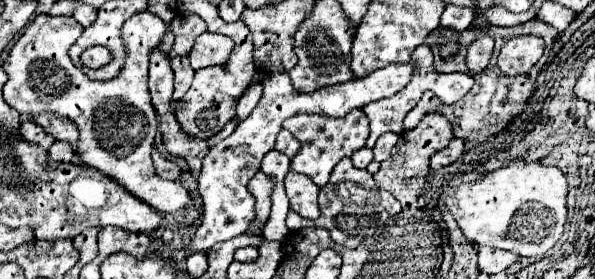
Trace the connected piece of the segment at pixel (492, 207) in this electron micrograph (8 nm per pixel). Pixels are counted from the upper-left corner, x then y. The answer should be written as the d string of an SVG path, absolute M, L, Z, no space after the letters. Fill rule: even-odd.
M512 161L506 167L486 173L482 179L450 189L446 205L468 241L476 245L506 249L524 257L524 253L532 253L532 245L524 245L524 241L512 241L512 217L516 217L516 213L520 213L520 209L524 209L524 205L532 201L532 205L544 205L544 209L548 209L548 213L552 213L556 221L566 221L566 195L568 183L558 167Z

